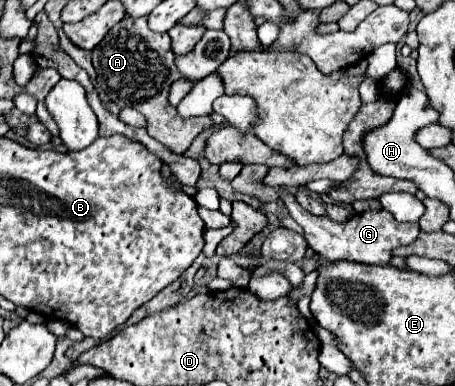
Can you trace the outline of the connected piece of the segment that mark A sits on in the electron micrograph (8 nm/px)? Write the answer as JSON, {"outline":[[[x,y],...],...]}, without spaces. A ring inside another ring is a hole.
{"outline":[[[125,16],[119,24],[115,24],[107,36],[93,48],[93,66],[97,70],[97,86],[105,88],[109,98],[119,106],[131,106],[147,118],[147,132],[159,140],[169,150],[181,154],[185,152],[193,138],[213,126],[209,116],[199,118],[181,118],[177,110],[169,104],[167,92],[171,82],[179,80],[179,72],[175,72],[173,64],[171,38],[165,32],[153,32],[147,26],[147,16],[131,18]]]}

